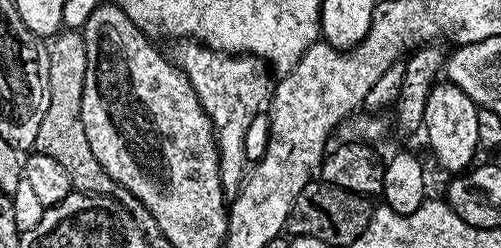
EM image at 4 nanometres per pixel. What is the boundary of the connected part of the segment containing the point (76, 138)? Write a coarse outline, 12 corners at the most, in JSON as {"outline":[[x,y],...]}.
{"outline":[[85,38],[50,41],[49,106],[34,151],[77,192],[136,203],[97,162],[81,122]]}

